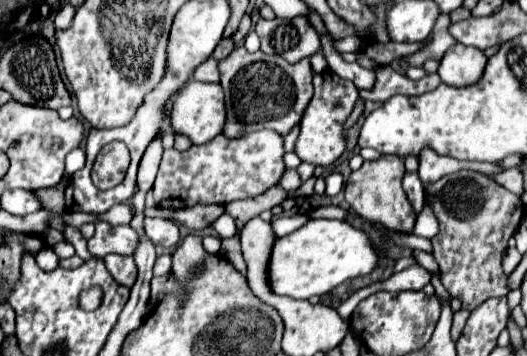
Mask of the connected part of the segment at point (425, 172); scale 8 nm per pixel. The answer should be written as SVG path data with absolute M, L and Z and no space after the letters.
M425 148L419 156L419 178L423 184L431 184L433 180L439 180L441 176L449 174L449 172L457 172L463 166L461 164L469 164L469 162L461 162L449 156L439 156L433 150Z

